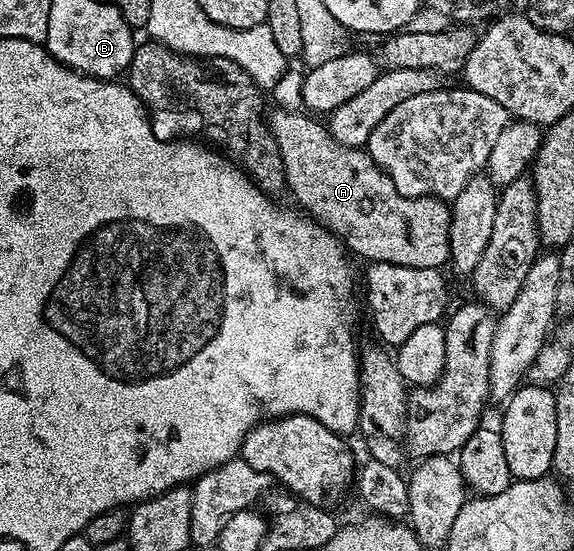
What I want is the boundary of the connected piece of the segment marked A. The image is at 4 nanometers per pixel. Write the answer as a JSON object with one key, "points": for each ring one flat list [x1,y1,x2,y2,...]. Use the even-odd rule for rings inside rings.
{"points":[[301,110,274,111,273,115,271,112,267,116,266,122,282,157,287,190,292,190,293,197,301,203,299,206,316,222,324,224,332,234,337,235,353,256,361,255,368,259,369,264,389,263,414,269,440,269,449,262,452,208,445,200,433,199,431,195,417,199,400,195,394,181,390,181,388,174,368,156,367,150,336,142,329,128,323,122,319,123,319,118]]}

